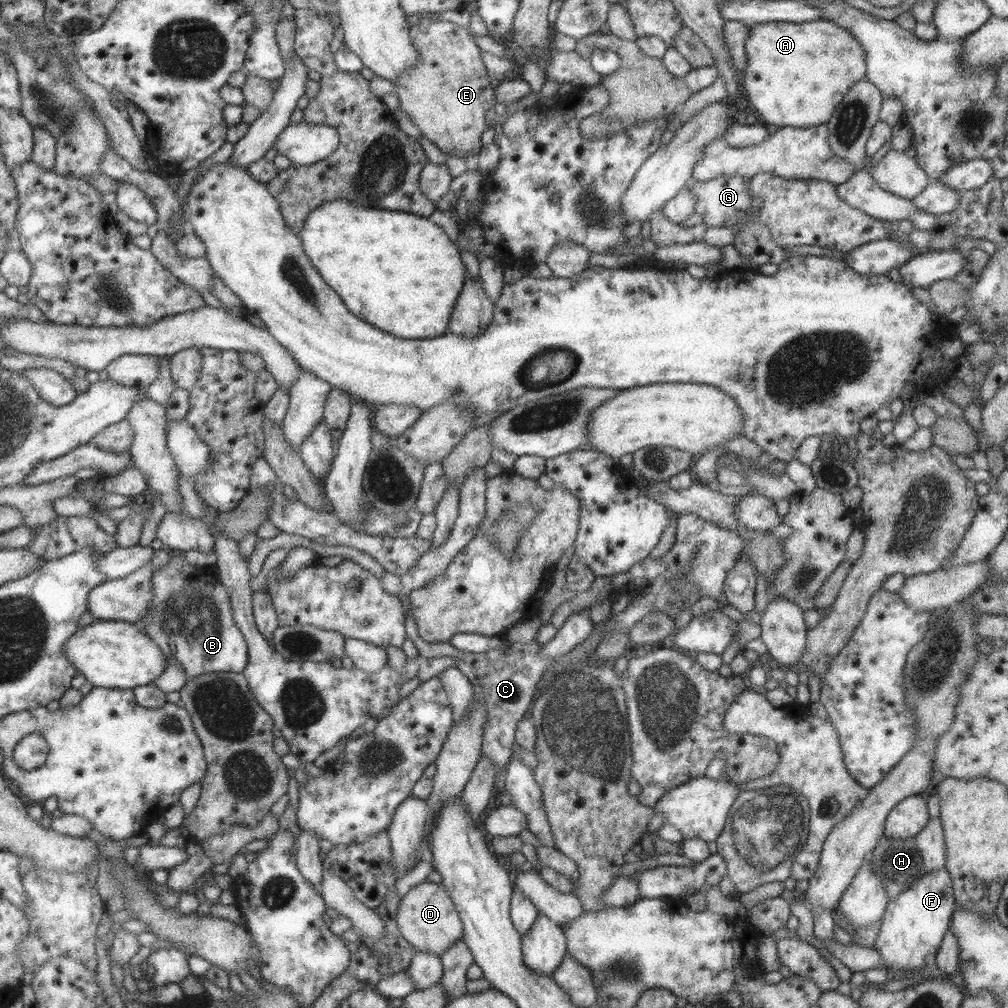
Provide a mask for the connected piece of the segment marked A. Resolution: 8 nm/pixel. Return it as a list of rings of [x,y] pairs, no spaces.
[[[767,22],[750,28],[745,38],[747,64],[741,71],[741,88],[754,112],[773,129],[826,123],[847,90],[865,78],[863,49],[851,32],[831,22]]]

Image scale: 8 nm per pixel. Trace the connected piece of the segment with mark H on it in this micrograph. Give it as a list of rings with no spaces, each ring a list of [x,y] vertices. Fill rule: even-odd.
[[[938,817],[929,819],[913,838],[887,838],[882,835],[867,859],[872,865],[872,872],[876,873],[878,881],[881,882],[881,886],[885,890],[887,900],[897,898],[923,875],[944,868],[946,856],[940,820]]]

